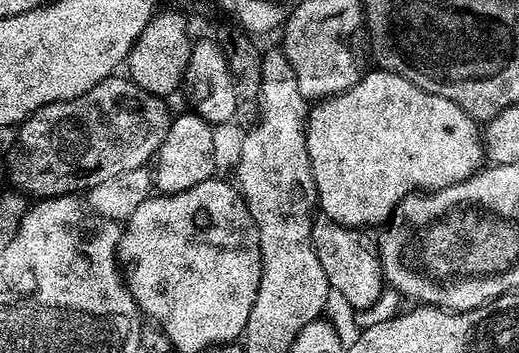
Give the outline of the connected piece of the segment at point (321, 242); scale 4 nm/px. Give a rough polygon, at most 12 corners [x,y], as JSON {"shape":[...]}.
{"shape":[[322,215],[312,245],[355,309],[383,293],[373,241]]}

